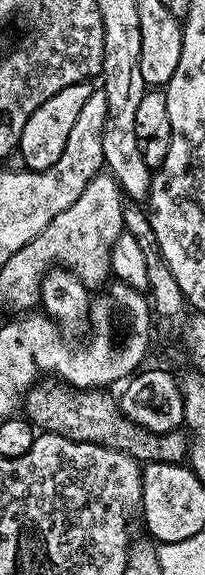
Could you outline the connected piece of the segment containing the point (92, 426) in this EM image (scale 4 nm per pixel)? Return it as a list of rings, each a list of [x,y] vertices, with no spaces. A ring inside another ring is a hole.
[[[41,381],[30,387],[23,400],[23,411],[34,428],[84,443],[98,443],[127,453],[138,461],[181,463],[187,455],[184,430],[156,435],[132,423],[121,411],[121,404],[105,389],[78,389],[60,381]],[[26,411],[26,412],[25,412]]]

